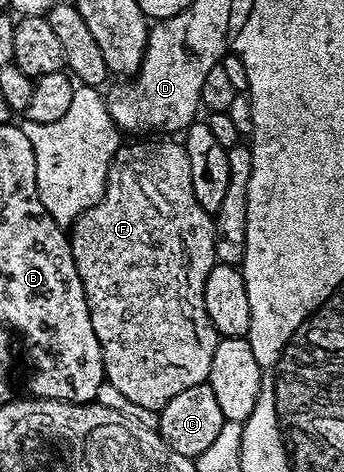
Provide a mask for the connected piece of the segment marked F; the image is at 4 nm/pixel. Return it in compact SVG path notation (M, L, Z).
M129 141L118 146L113 163L109 165L109 175L105 181L105 195L90 210L80 214L73 223L71 245L75 268L83 280L83 288L87 296L91 328L95 328L95 336L99 336L99 344L103 348L106 383L119 388L119 392L123 392L123 396L127 396L127 400L131 400L131 404L139 404L148 410L160 412L173 397L179 395L179 392L204 383L211 372L211 356L215 356L219 335L217 329L211 324L211 320L207 316L207 308L203 304L203 284L207 284L207 276L211 272L211 268L218 263L215 256L214 219L199 204L199 200L195 200L195 188L191 184L191 160L187 160L187 152L180 141Z

